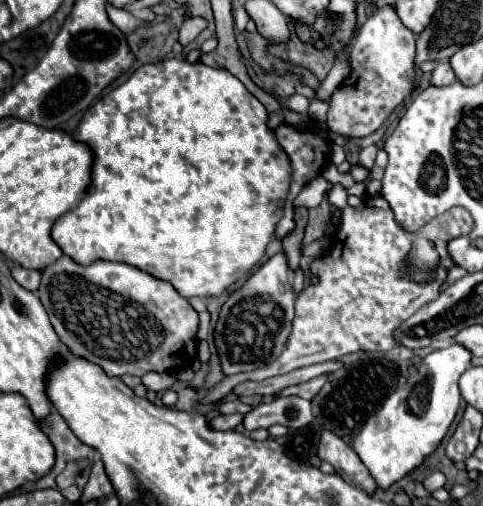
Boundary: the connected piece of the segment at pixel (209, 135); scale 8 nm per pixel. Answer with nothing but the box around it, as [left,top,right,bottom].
[51,59,291,299]

